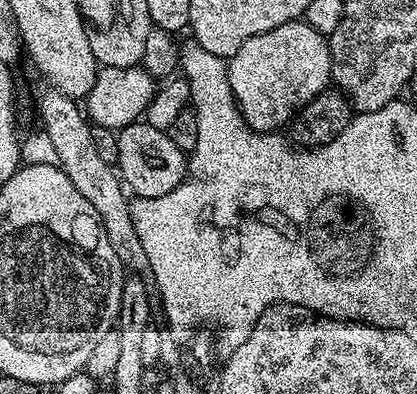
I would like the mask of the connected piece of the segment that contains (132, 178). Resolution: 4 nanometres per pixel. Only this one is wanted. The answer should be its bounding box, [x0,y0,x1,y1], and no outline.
[116,121,190,199]

